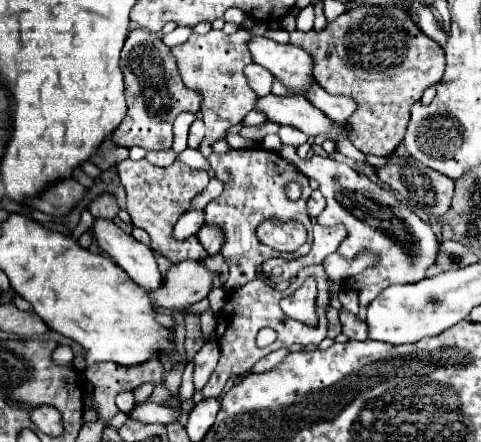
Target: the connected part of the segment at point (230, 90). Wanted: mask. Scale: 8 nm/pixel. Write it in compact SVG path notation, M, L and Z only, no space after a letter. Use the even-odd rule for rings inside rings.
M211 29L205 35L193 33L189 41L171 49L177 59L177 67L183 83L201 95L201 113L203 115L227 115L227 129L241 123L241 119L253 109L257 95L247 85L243 75L243 67L251 63L251 55L247 49L251 33L239 29L233 35Z

